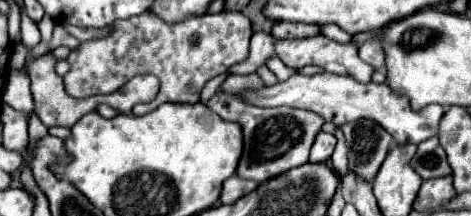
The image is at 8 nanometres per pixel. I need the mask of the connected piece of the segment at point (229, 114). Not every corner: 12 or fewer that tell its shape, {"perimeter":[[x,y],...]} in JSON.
{"perimeter":[[206,105],[244,135],[236,175],[258,183],[304,165],[318,113],[254,107]]}

